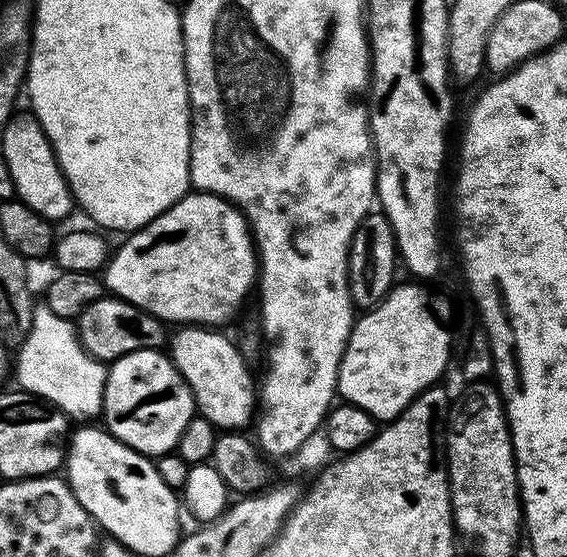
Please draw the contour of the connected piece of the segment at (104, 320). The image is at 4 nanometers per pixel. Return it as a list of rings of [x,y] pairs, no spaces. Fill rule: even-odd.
[[[117,297],[92,301],[92,305],[83,309],[76,320],[78,340],[82,342],[82,347],[93,359],[103,361],[113,361],[133,351],[161,348],[167,338],[165,329],[163,320]]]

